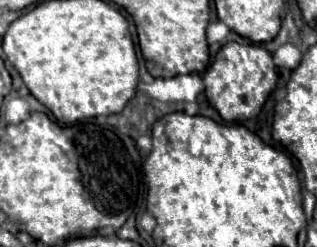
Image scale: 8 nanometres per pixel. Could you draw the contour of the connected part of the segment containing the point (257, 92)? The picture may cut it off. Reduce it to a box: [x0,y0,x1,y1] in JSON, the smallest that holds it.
[202,43,278,123]

